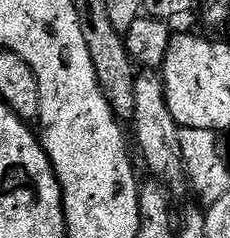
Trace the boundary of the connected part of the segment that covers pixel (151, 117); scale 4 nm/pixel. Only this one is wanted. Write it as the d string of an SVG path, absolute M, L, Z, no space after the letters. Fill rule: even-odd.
M141 72L136 75L135 86L135 116L131 119L132 137L135 139L135 150L145 157L154 179L163 183L169 189L174 199L187 194L187 179L183 164L183 151L179 149L179 132L182 127L177 125L175 116L171 116L171 108L167 108L165 84L157 72ZM137 137L137 142L136 138Z

